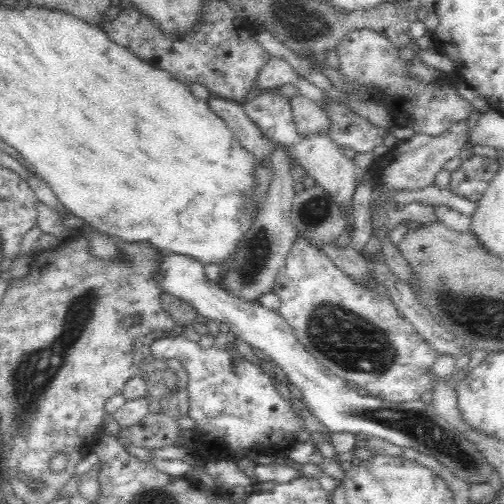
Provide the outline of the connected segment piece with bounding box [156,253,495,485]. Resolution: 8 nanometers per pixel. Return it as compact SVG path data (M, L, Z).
M164 254L160 272L156 276L158 285L164 292L192 303L202 316L225 322L237 338L247 342L252 348L258 348L268 356L272 363L278 364L286 373L291 384L302 392L301 400L308 410L333 432L352 432L355 435L363 432L370 437L382 438L396 446L413 448L428 456L434 456L454 476L464 480L468 485L490 482L495 468L474 448L474 445L456 432L448 422L424 401L395 403L383 398L376 398L359 391L336 376L320 361L308 352L296 339L290 323L278 311L272 311L259 302L246 302L226 292L218 281L213 281L207 272L207 266L192 256L181 254Z

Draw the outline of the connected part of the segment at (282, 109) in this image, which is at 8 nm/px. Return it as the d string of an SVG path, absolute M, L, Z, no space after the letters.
M268 91L254 97L254 100L244 100L242 104L246 115L265 136L283 146L294 145L299 135L290 98L276 91Z

